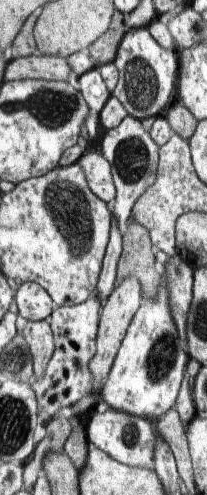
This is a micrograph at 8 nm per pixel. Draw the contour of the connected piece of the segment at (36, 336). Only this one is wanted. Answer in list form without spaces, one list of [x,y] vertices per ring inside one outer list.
[[[46,320],[27,321],[21,334],[23,334],[23,338],[29,346],[34,378],[39,380],[39,378],[45,376],[47,364],[49,364],[55,350],[55,340],[51,326]]]

